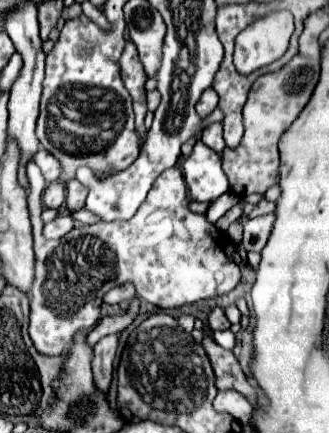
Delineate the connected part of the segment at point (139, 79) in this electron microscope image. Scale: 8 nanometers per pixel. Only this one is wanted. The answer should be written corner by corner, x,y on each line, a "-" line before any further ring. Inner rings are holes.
128,40
126,48
120,56
120,72
122,72
122,80
126,90
130,92
132,100
134,100
134,112
136,112
136,130
138,130
138,138
140,142
146,140
146,128
144,128
144,116
146,116
146,72
138,60
138,52
136,46

